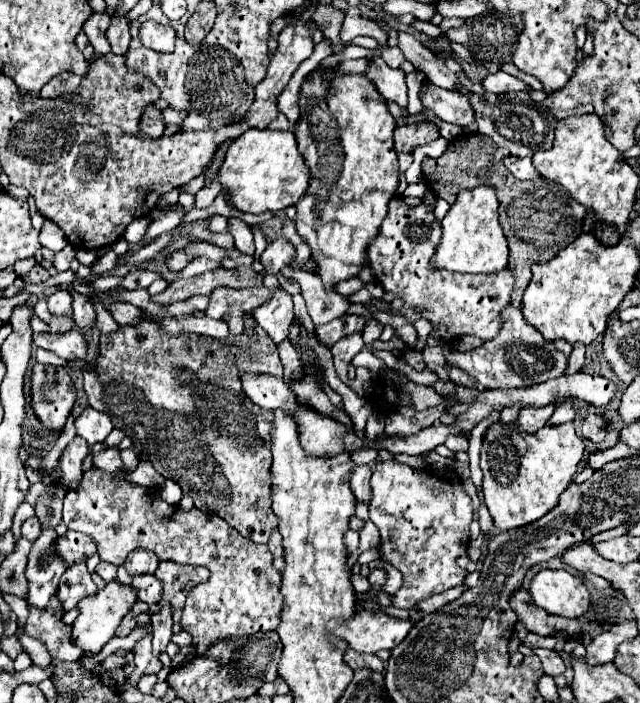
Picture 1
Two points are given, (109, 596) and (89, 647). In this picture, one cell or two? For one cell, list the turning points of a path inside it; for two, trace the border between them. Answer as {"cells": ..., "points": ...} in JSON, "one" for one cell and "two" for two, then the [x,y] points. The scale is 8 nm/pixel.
{"cells":"one","points":[[101,621]]}

